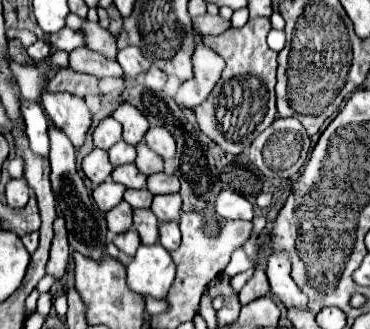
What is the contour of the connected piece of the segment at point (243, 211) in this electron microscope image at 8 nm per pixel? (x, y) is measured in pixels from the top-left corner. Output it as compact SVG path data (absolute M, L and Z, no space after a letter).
M222 190L216 198L216 214L226 220L252 220L252 204L238 192Z

